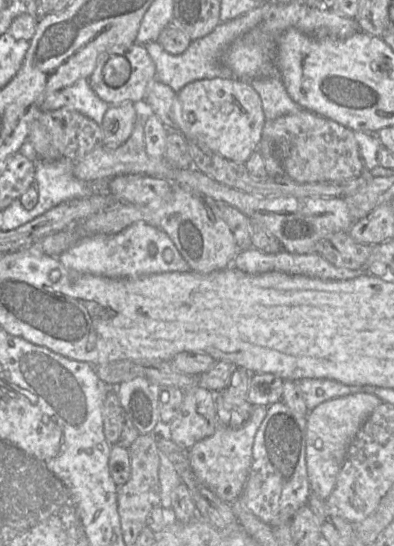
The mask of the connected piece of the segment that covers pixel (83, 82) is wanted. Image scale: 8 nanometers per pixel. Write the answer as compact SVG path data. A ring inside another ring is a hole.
M81 78L71 86L53 92L37 105L41 110L72 108L101 125L109 104L100 99L89 85L88 79Z

